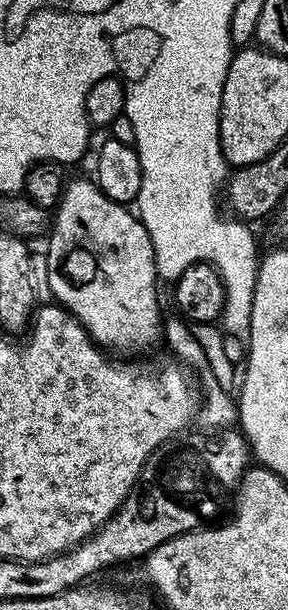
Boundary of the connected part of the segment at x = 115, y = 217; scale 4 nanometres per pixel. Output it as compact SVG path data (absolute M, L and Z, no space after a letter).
M68 179L63 197L53 212L50 236L51 241L45 250L45 277L47 276L52 294L56 296L52 297L78 318L83 329L100 348L112 353L139 352L150 344L160 343L161 315L159 316L159 292L155 289L155 255L142 220L130 207L109 199L94 179Z

